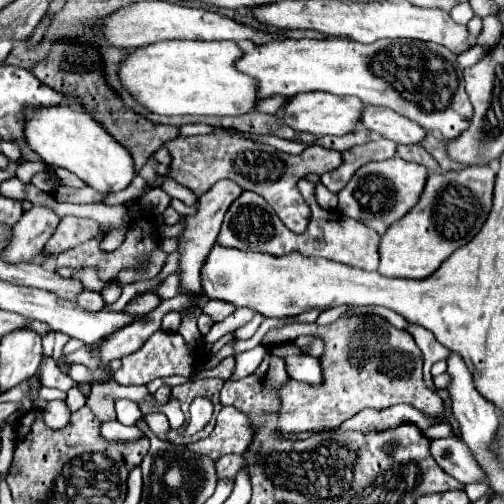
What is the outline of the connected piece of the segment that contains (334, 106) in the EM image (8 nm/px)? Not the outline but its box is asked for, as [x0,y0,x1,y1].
[283,93,365,135]

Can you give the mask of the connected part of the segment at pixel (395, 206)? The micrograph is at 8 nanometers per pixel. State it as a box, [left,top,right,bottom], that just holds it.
[337,157,429,235]

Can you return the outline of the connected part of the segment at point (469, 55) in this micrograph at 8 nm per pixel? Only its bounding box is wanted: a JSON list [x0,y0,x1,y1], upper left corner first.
[457,45,485,69]

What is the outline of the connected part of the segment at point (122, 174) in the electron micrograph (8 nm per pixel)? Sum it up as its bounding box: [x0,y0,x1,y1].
[25,105,135,193]

